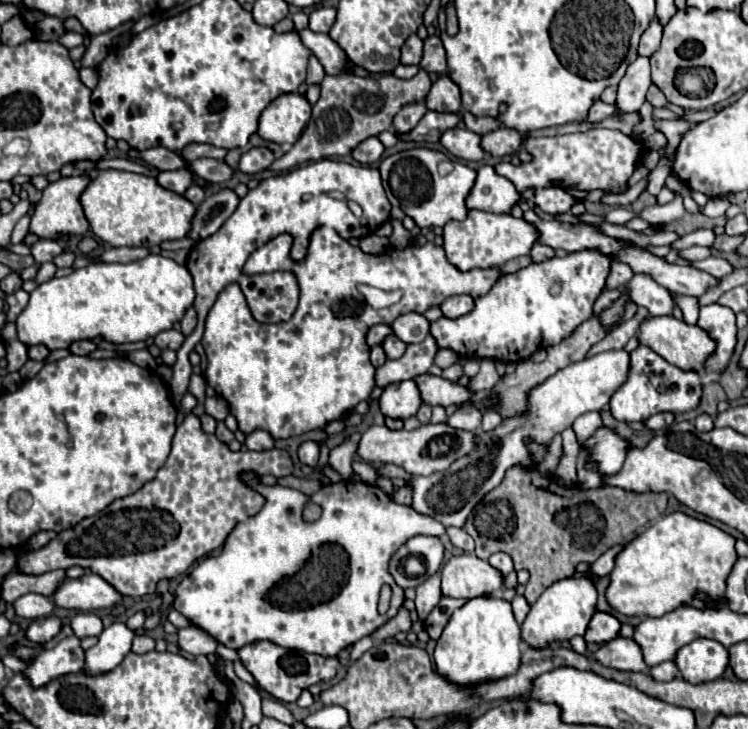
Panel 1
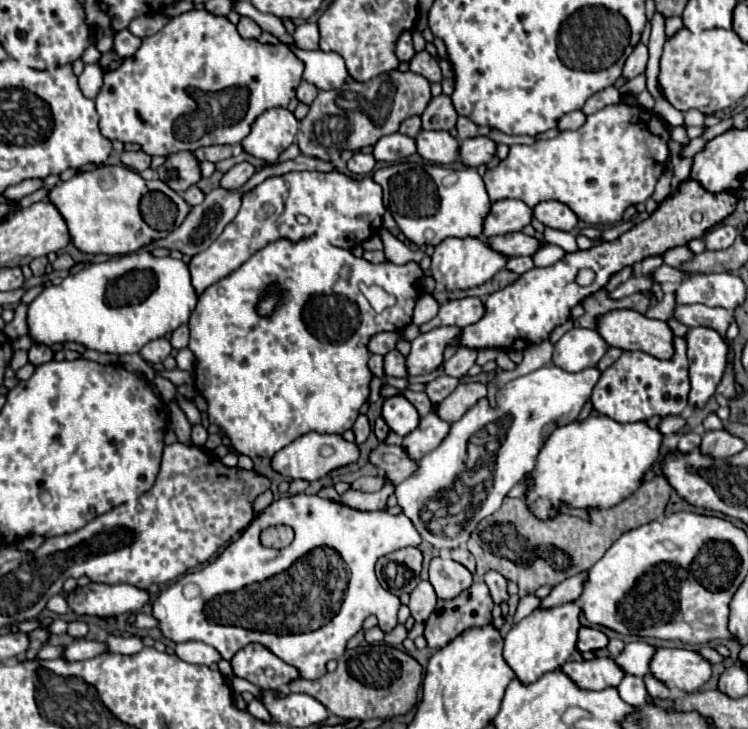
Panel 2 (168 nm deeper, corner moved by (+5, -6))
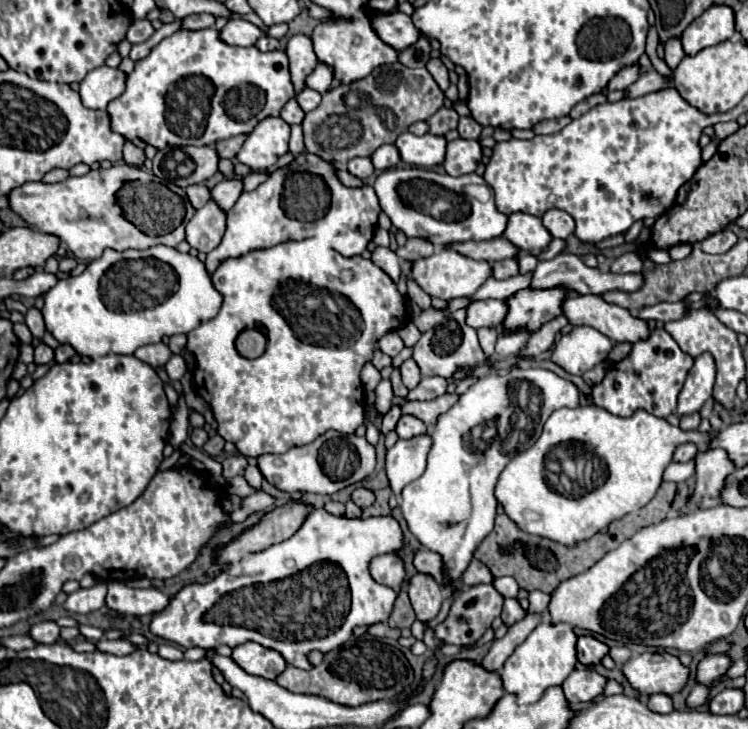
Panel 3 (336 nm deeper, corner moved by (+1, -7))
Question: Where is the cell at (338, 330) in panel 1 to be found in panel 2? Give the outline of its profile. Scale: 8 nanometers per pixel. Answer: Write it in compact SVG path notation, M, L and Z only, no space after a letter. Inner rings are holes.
M317 235L297 243L279 239L251 255L231 277L223 277L223 281L217 281L199 297L189 319L189 349L197 359L195 385L209 403L209 421L215 421L227 433L233 447L249 457L273 457L309 431L341 435L351 429L371 393L373 375L367 367L367 341L379 331L403 331L411 323L413 307L423 293L419 285L423 275L425 271L419 263L395 265L385 261L373 265ZM359 281L377 283L397 297L397 305L385 309L381 315L373 313L363 293L359 293ZM267 285L285 289L285 299L273 317L259 317L255 307Z

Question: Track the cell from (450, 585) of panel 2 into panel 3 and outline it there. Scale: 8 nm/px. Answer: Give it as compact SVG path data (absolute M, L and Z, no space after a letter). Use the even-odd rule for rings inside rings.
M421 548L413 556L413 566L417 568L417 572L431 574L439 582L439 566L443 566L439 554L435 554L435 552L427 550L427 548Z

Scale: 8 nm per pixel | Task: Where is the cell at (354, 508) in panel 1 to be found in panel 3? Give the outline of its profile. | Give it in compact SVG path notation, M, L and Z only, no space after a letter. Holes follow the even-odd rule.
M315 508L309 514L307 522L303 522L299 532L293 534L287 542L275 544L263 554L229 566L207 584L189 584L175 596L171 596L167 610L153 616L149 630L155 636L185 648L217 648L221 644L235 648L243 642L253 640L265 648L277 650L289 666L307 670L311 668L307 660L307 654L311 650L319 650L325 654L327 650L339 648L343 642L347 642L355 626L387 622L397 594L395 590L377 584L371 574L367 574L367 566L373 556L397 552L401 546L403 534L393 516L347 520L345 516L337 518L329 514L325 508Z

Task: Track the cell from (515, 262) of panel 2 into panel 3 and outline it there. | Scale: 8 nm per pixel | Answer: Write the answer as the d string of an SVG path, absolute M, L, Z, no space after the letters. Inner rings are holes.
M509 258L509 260L499 260L495 262L493 266L493 278L497 280L505 280L505 278L511 278L511 276L517 276L519 274L519 266L517 266L517 260Z

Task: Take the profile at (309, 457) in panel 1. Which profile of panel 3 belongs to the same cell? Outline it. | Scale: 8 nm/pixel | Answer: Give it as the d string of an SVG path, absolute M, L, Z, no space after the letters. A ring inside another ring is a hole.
M327 430L315 442L299 448L291 448L285 454L263 454L257 458L257 466L267 482L283 492L313 492L335 494L355 482L365 480L375 470L375 448L355 434L343 434Z

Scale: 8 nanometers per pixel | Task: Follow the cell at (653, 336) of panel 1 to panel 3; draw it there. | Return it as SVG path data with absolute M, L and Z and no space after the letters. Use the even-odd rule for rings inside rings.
M579 294L577 298L565 296L563 316L567 316L573 326L591 326L601 334L609 336L613 342L639 342L647 338L647 322L629 314L621 306L605 302L595 294Z

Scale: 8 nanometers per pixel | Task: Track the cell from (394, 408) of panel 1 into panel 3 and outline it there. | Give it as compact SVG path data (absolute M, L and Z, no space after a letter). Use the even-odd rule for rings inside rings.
M401 416L401 420L399 420L395 430L397 430L399 438L415 438L415 436L425 434L427 426L415 416Z

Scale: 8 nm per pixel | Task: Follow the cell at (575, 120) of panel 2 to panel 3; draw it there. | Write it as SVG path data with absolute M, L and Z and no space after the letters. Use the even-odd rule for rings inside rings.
M569 116L553 118L553 120L541 120L541 122L537 122L531 130L533 130L535 134L555 134L555 132L559 132L563 126L567 126L567 122L571 122Z

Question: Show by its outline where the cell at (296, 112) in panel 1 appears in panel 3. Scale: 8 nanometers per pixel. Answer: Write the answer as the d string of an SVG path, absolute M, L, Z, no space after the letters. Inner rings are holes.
M265 118L243 142L237 160L253 172L269 170L289 148L289 124L281 118Z

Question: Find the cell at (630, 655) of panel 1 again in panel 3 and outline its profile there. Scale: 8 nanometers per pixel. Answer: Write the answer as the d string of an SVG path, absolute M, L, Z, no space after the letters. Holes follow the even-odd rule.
M585 668L585 670L573 670L567 676L567 680L561 684L561 688L567 702L579 704L597 698L603 692L605 682L607 680L601 674L597 674L593 668Z

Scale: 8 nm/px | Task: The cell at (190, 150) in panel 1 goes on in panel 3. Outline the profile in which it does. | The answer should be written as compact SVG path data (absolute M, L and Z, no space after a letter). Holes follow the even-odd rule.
M239 134L239 136L235 136L235 138L227 138L227 140L219 140L217 144L215 144L215 148L219 150L219 156L221 158L235 158L237 156L237 152L241 150L241 146L243 146L243 142L245 142L245 134Z

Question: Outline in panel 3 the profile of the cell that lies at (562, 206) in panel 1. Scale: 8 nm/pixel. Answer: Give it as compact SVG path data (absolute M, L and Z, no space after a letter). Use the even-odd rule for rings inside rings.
M549 210L541 220L553 238L567 238L575 230L575 220L563 210Z

